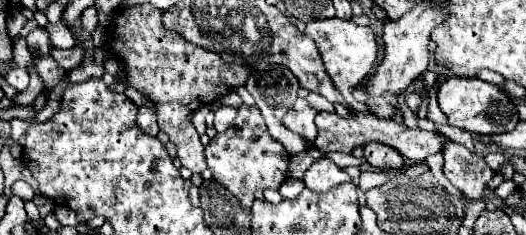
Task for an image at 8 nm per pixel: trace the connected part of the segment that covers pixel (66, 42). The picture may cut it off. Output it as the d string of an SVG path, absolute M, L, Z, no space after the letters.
M64 22L48 24L48 32L54 48L72 48L78 44L78 38L72 34L72 30Z

